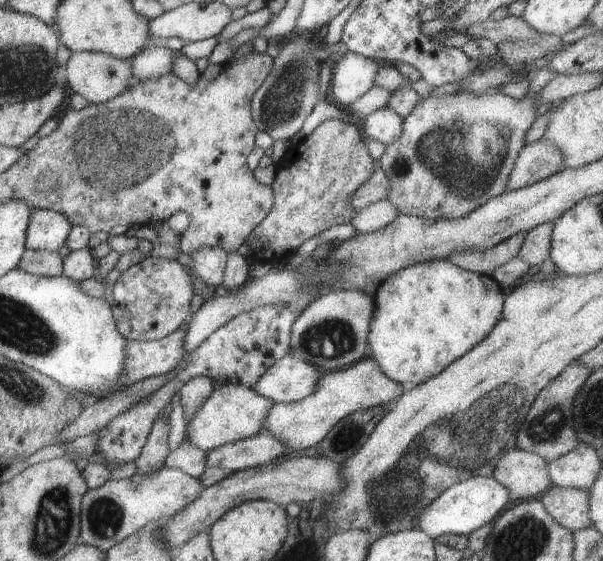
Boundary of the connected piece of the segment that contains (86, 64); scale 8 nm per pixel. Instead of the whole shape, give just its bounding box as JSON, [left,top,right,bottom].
[66,52,133,104]

